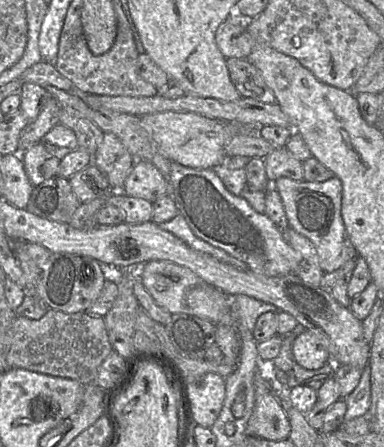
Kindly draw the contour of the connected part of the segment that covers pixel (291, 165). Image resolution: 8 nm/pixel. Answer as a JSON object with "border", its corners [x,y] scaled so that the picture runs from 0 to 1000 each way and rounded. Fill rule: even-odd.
{"border":[[[742,329],[711,333],[685,353],[685,360],[695,396],[708,412],[729,396],[747,396],[768,405],[792,403],[786,362]]]}

